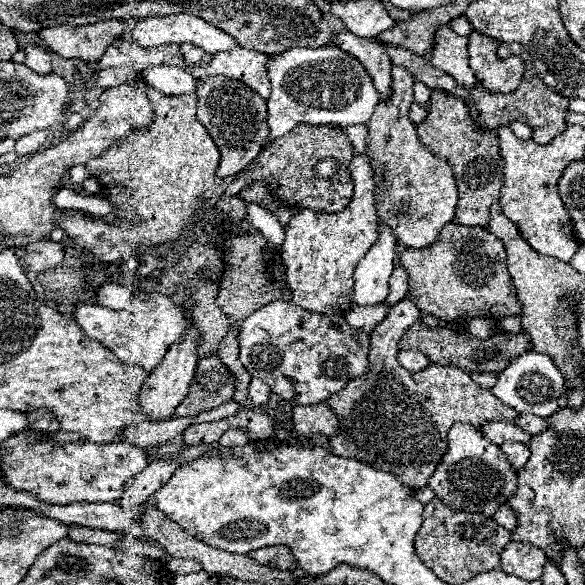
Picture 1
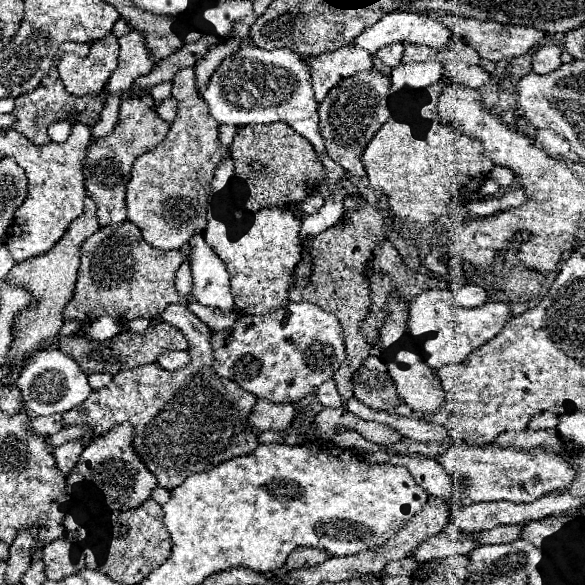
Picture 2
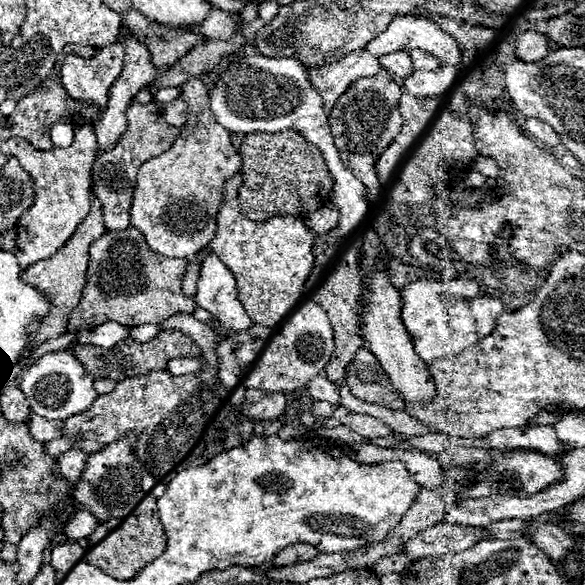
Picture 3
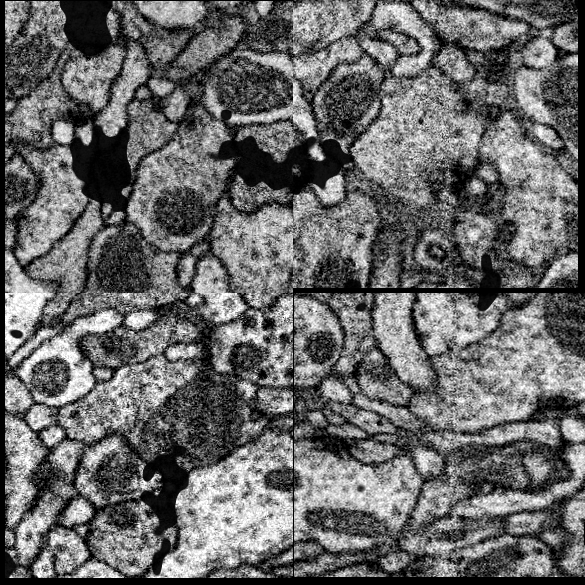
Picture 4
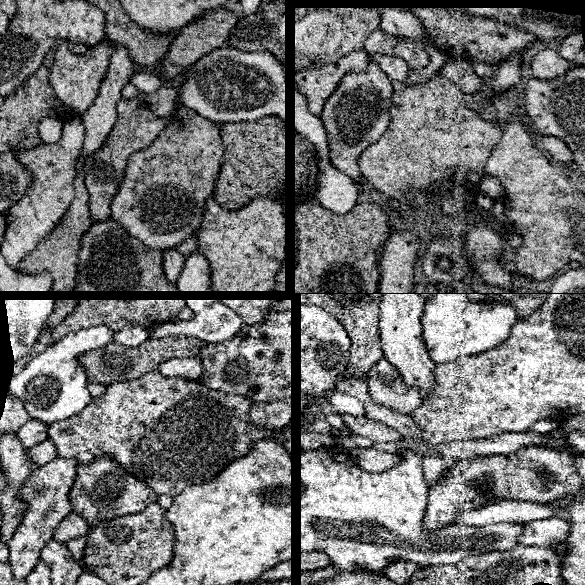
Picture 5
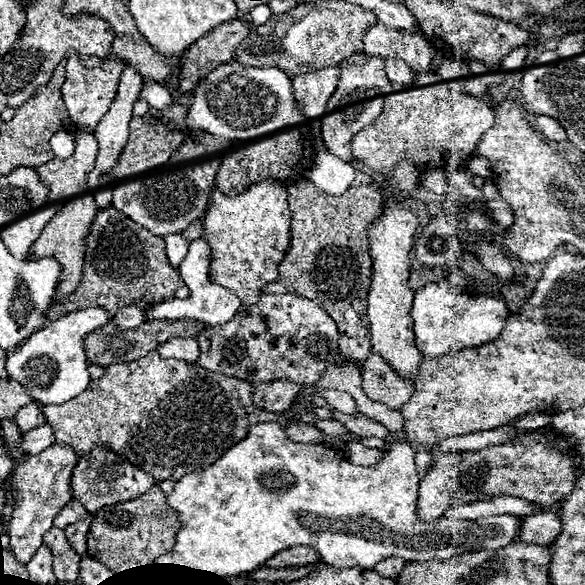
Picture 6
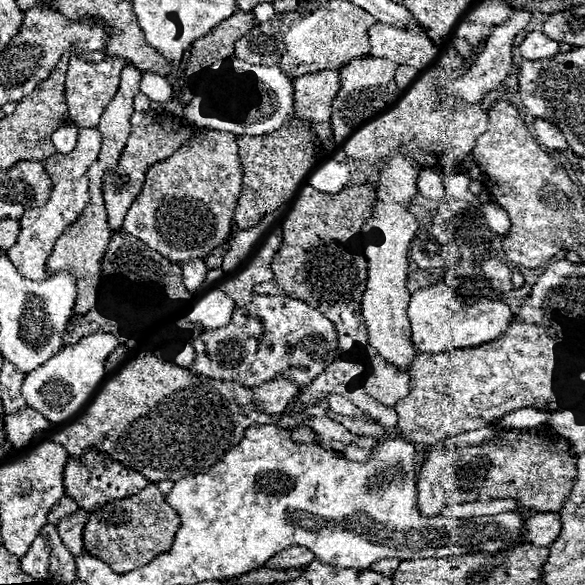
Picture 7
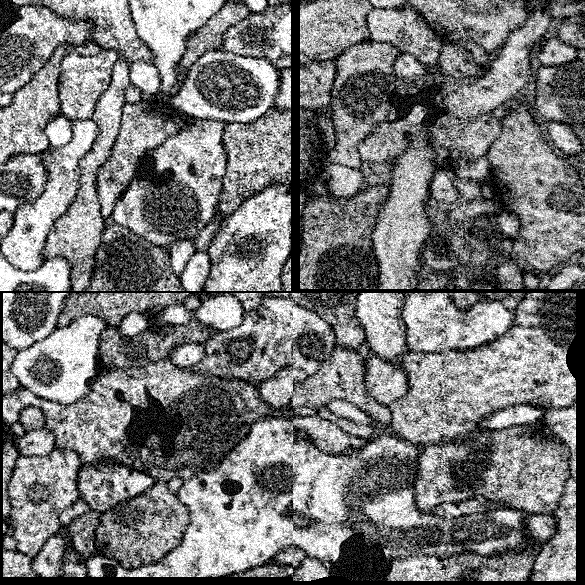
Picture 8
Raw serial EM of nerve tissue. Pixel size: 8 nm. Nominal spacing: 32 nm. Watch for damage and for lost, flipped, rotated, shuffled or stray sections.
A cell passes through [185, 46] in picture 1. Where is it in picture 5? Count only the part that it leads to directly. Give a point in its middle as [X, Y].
[396, 68]

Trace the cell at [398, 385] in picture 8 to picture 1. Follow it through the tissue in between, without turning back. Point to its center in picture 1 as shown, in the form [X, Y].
[212, 384]

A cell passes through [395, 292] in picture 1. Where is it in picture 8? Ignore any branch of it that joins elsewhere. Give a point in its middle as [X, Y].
[180, 251]

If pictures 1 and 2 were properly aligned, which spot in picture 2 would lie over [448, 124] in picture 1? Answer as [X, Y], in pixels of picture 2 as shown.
[136, 124]

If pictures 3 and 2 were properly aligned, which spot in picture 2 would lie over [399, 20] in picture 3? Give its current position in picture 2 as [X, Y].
[391, 13]

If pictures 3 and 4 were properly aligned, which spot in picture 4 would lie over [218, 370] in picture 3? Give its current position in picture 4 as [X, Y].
[213, 355]

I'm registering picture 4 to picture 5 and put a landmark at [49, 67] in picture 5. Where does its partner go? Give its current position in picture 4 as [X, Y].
[62, 70]

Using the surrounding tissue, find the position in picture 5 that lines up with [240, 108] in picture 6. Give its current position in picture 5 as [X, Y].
[227, 92]

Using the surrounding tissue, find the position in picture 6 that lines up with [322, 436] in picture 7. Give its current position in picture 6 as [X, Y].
[324, 436]

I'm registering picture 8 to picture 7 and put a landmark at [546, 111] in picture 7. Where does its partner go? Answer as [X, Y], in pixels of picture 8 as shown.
[561, 116]

